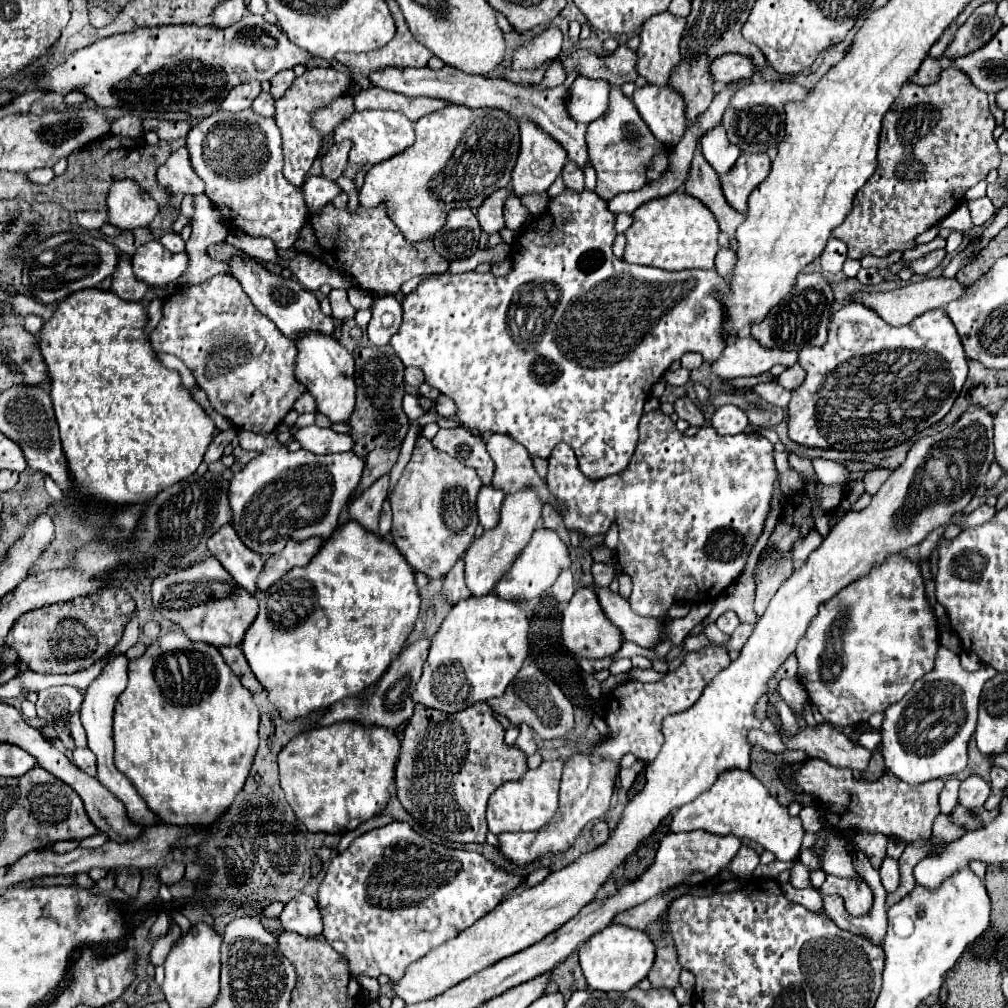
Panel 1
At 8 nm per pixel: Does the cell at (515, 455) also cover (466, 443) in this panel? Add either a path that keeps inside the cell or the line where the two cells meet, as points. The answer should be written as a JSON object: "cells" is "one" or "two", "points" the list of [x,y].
{"cells":"two","points":[[485,439],[486,448],[488,449],[488,452],[490,453],[490,456],[492,457],[492,460],[495,464],[492,485]]}

